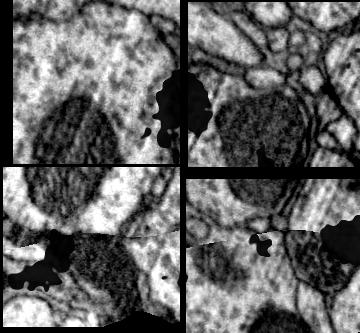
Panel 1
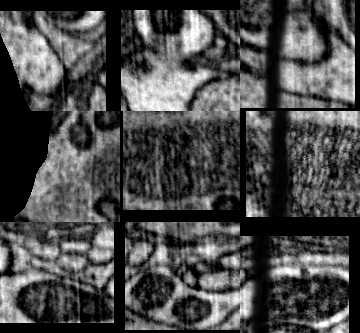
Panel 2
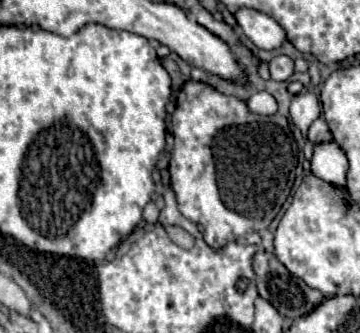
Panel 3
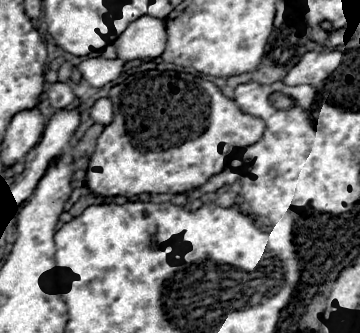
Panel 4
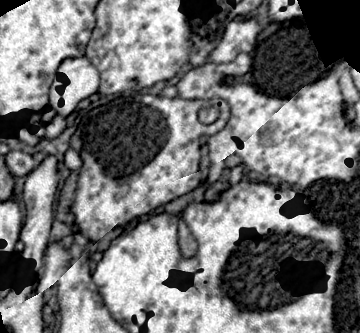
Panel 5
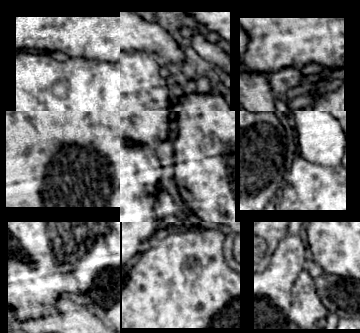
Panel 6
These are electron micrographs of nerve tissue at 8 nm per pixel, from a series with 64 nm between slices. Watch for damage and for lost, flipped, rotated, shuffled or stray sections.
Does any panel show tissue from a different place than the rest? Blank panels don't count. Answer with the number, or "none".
2

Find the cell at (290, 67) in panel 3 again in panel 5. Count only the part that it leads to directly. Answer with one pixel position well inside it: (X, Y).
(20, 163)

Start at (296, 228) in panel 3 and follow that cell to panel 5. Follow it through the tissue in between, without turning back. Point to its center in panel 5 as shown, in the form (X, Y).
(141, 37)

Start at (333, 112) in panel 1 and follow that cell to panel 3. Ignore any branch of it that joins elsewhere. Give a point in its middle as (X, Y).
(319, 132)

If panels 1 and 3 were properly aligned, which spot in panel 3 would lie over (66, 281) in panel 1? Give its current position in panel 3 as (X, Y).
(26, 297)

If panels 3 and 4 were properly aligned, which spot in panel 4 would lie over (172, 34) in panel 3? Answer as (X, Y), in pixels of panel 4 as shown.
(45, 211)

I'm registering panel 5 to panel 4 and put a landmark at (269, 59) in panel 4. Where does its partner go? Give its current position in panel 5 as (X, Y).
(197, 46)

